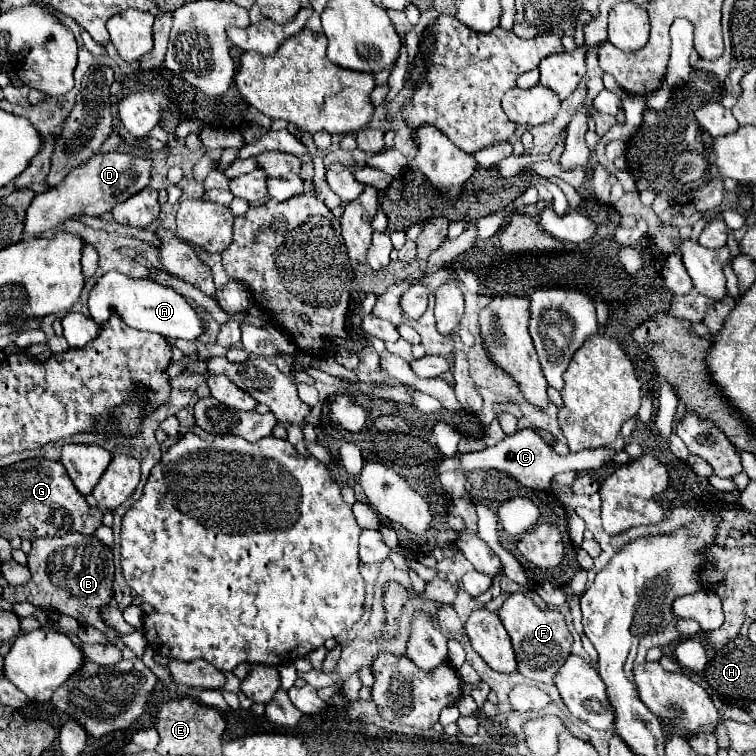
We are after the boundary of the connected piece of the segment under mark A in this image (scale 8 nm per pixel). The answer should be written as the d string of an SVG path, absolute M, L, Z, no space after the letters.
M115 270L101 276L89 294L89 314L95 324L101 326L105 320L109 320L113 312L121 314L131 328L157 332L167 340L195 340L205 332L205 320L201 318L201 314L197 314L197 310L173 288L153 280L135 280Z

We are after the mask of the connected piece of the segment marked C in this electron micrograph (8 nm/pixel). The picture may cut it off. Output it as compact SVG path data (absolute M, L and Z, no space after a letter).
M523 428L511 436L505 436L499 444L495 446L489 446L485 448L483 452L471 452L471 454L461 454L459 460L457 458L445 458L441 464L439 464L439 472L445 472L445 470L457 470L461 468L463 472L471 472L471 470L489 470L489 468L495 468L495 470L501 470L501 472L507 472L511 474L517 482L521 482L523 486L527 488L535 488L535 490L545 490L551 486L551 480L553 476L557 476L559 472L565 472L565 470L577 470L577 472L587 472L587 470L595 470L595 468L601 468L603 462L611 460L615 452L613 450L581 450L581 452L569 452L565 456L559 456L549 444L545 444L541 440L541 436L531 430L531 428Z

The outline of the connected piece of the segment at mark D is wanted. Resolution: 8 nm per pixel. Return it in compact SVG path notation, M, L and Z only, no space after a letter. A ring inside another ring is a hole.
M125 152L95 154L89 160L85 160L81 166L73 168L59 186L49 188L43 194L33 198L31 206L27 208L25 234L37 236L43 230L55 228L63 224L65 220L77 214L83 214L83 212L91 216L101 216L109 212L115 204L125 202L129 196L147 188L149 178L151 178L151 158L149 156L133 156Z

